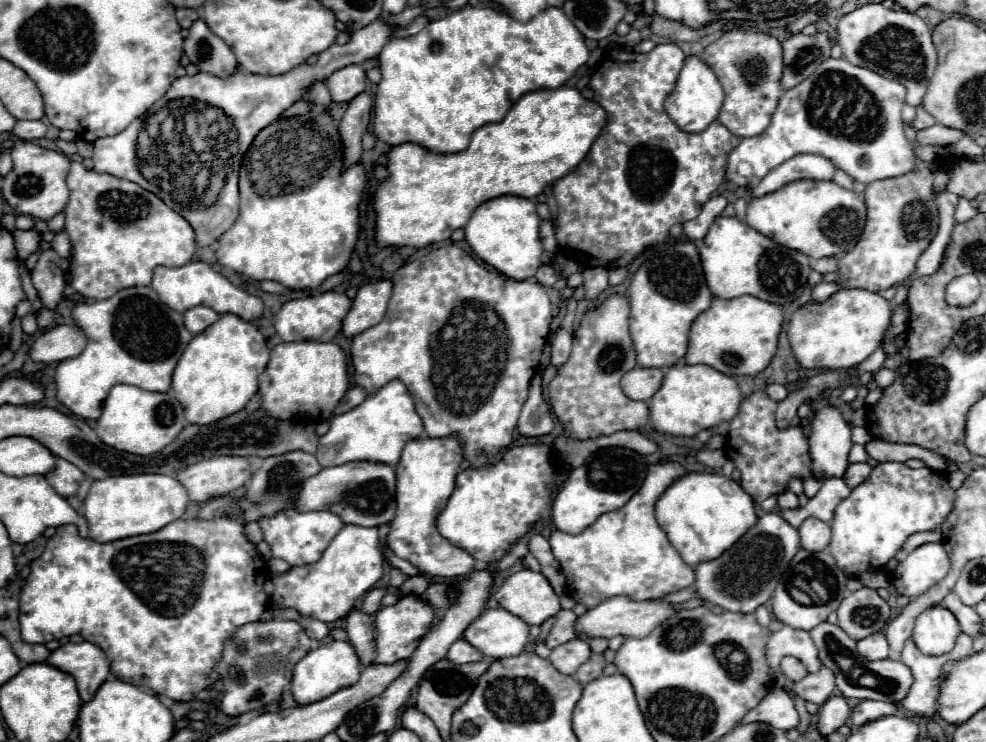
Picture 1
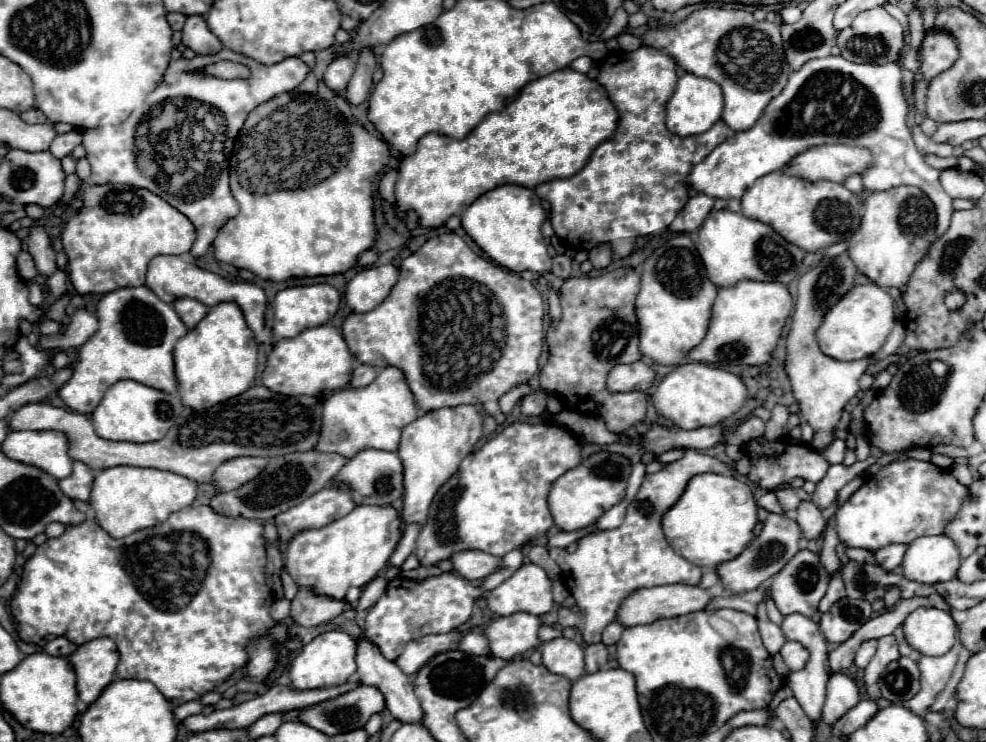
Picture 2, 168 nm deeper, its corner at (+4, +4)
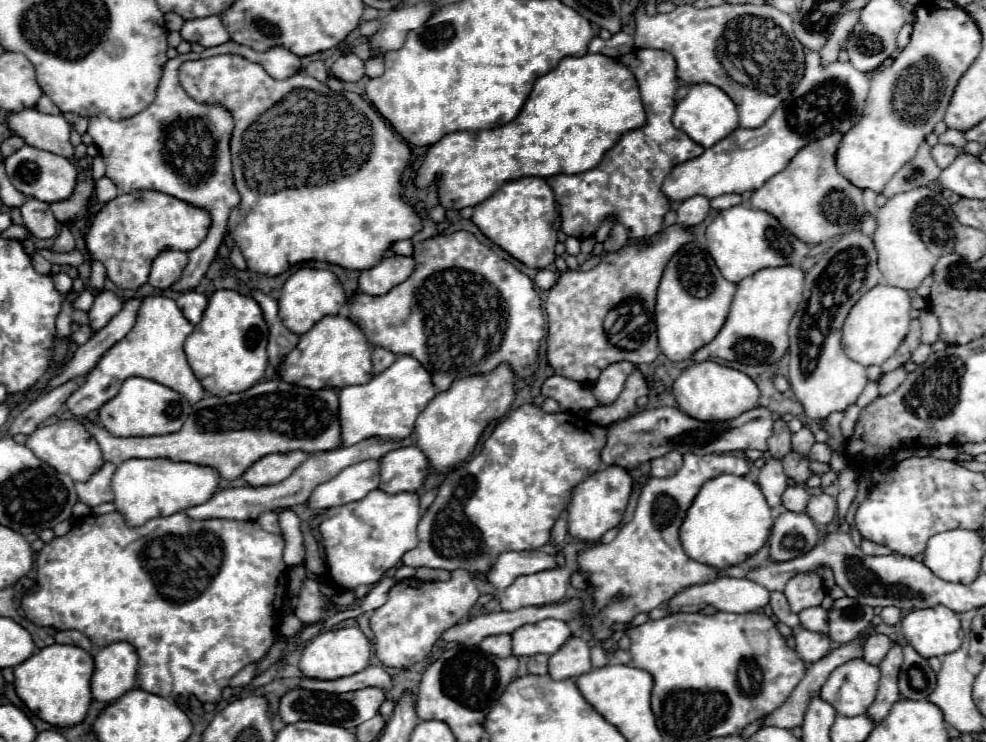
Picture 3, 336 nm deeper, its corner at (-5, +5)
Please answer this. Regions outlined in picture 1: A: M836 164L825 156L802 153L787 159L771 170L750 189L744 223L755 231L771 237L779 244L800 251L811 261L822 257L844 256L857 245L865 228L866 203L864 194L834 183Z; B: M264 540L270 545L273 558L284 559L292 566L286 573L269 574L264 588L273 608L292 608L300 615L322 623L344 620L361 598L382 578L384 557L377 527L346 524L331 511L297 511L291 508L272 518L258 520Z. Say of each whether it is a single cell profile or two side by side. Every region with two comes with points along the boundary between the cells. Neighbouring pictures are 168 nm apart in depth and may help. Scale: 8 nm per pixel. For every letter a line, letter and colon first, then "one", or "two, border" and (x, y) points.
A: two, border (831, 181), (793, 180), (765, 194), (749, 197)
B: two, border (346, 524), (333, 537), (316, 560), (292, 567)

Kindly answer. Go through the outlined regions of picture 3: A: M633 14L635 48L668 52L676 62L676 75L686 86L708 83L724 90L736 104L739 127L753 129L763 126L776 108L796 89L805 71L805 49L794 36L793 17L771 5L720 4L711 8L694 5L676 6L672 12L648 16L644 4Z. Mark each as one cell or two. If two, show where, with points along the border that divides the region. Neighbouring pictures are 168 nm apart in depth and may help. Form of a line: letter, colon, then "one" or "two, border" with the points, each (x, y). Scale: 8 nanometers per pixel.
A: one

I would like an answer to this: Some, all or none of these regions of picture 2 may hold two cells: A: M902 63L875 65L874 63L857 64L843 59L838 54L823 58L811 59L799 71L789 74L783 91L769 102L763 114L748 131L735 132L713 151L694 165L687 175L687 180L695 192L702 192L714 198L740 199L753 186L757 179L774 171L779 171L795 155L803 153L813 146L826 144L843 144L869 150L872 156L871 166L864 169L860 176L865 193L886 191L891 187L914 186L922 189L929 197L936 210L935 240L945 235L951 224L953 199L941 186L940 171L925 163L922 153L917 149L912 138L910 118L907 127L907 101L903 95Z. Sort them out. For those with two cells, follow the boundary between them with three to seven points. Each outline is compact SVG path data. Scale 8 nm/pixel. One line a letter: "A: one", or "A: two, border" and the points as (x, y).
A: one

